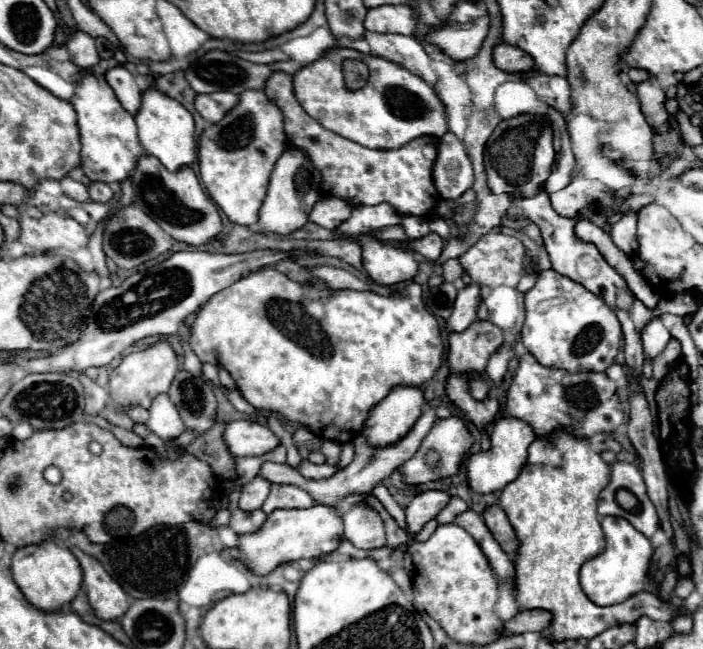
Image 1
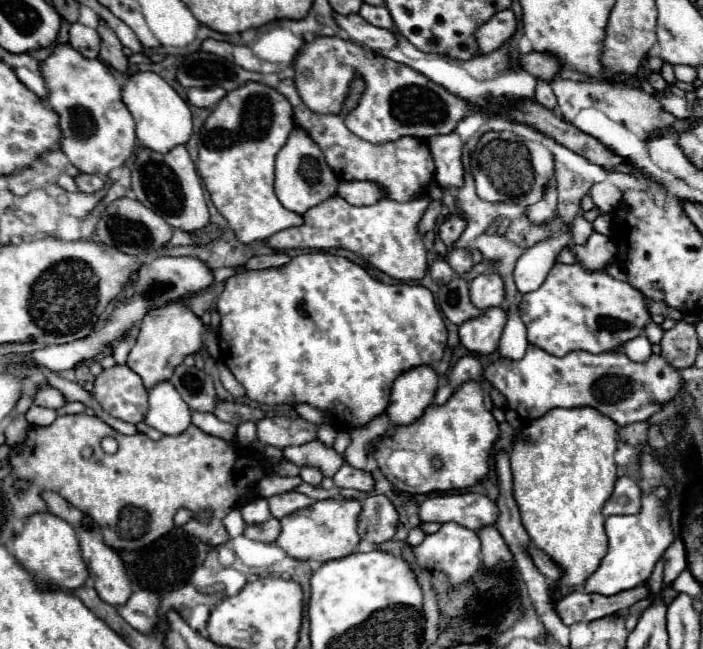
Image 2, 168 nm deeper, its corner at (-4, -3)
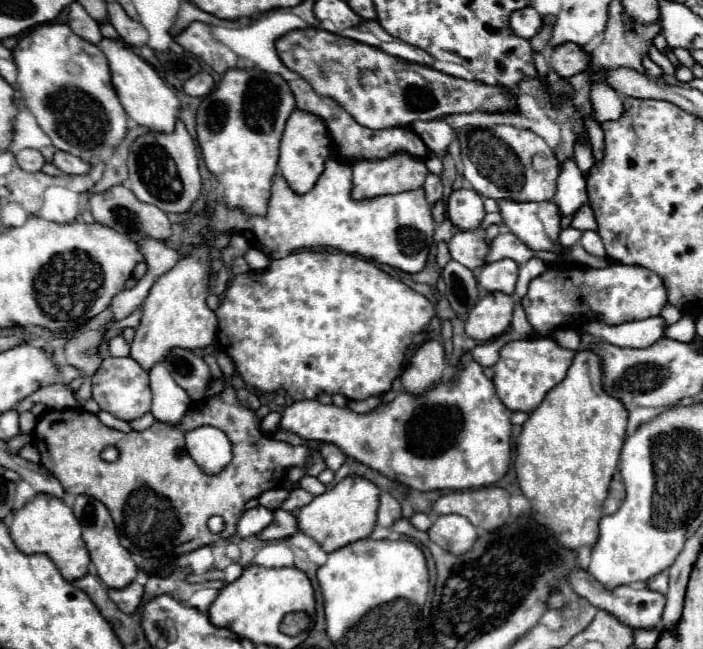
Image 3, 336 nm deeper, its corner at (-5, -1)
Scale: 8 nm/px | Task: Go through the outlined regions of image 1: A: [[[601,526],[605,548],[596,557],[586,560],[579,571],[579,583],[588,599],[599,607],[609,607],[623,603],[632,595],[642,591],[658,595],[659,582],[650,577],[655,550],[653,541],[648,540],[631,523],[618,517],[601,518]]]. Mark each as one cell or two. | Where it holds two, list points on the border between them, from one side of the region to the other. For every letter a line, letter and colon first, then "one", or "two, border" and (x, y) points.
A: one

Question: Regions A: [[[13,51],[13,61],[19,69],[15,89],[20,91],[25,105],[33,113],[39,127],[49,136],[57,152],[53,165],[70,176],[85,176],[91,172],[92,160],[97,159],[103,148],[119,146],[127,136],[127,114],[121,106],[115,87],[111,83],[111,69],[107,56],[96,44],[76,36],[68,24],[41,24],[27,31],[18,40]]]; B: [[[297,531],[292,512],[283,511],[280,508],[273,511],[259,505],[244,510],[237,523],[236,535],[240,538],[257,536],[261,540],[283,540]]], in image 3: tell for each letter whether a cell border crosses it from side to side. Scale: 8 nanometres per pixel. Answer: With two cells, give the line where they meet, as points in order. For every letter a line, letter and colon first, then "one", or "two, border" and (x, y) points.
A: two, border (57, 150), (67, 151), (84, 161), (90, 162)
B: two, border (274, 511), (271, 521), (256, 535)

